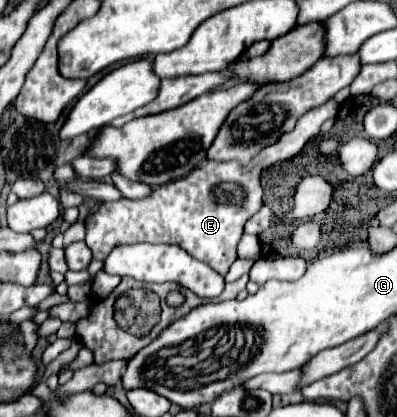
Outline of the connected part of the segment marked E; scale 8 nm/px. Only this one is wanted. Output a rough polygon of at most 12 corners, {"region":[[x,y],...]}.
{"region":[[335,100],[245,168],[203,162],[149,198],[105,202],[67,228],[104,261],[119,244],[177,244],[225,276],[261,172],[297,156]]}

